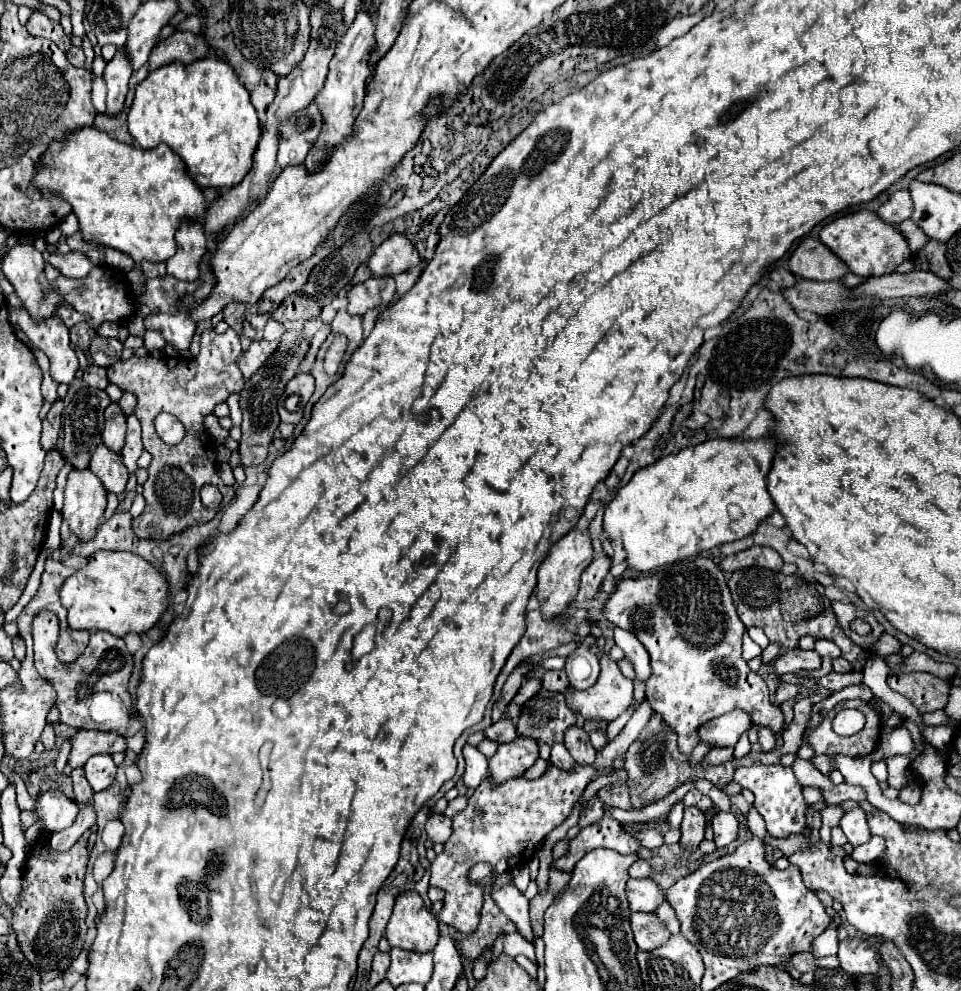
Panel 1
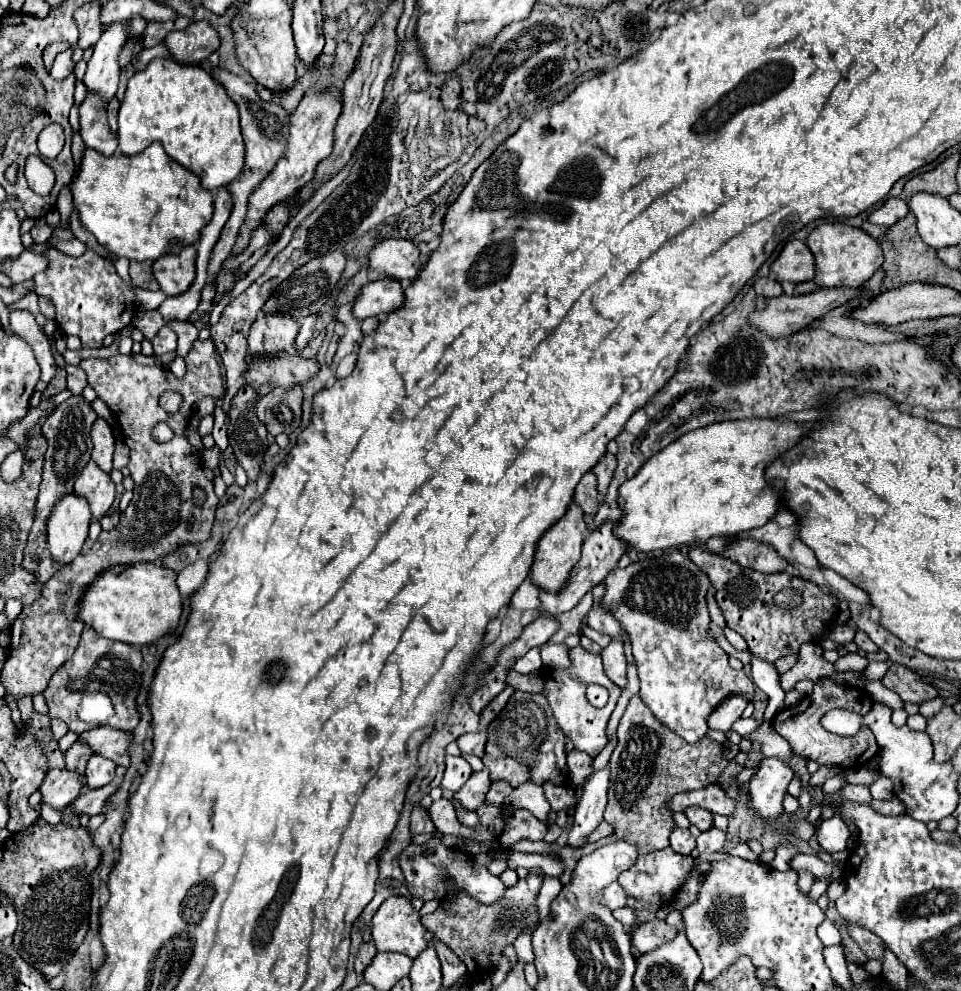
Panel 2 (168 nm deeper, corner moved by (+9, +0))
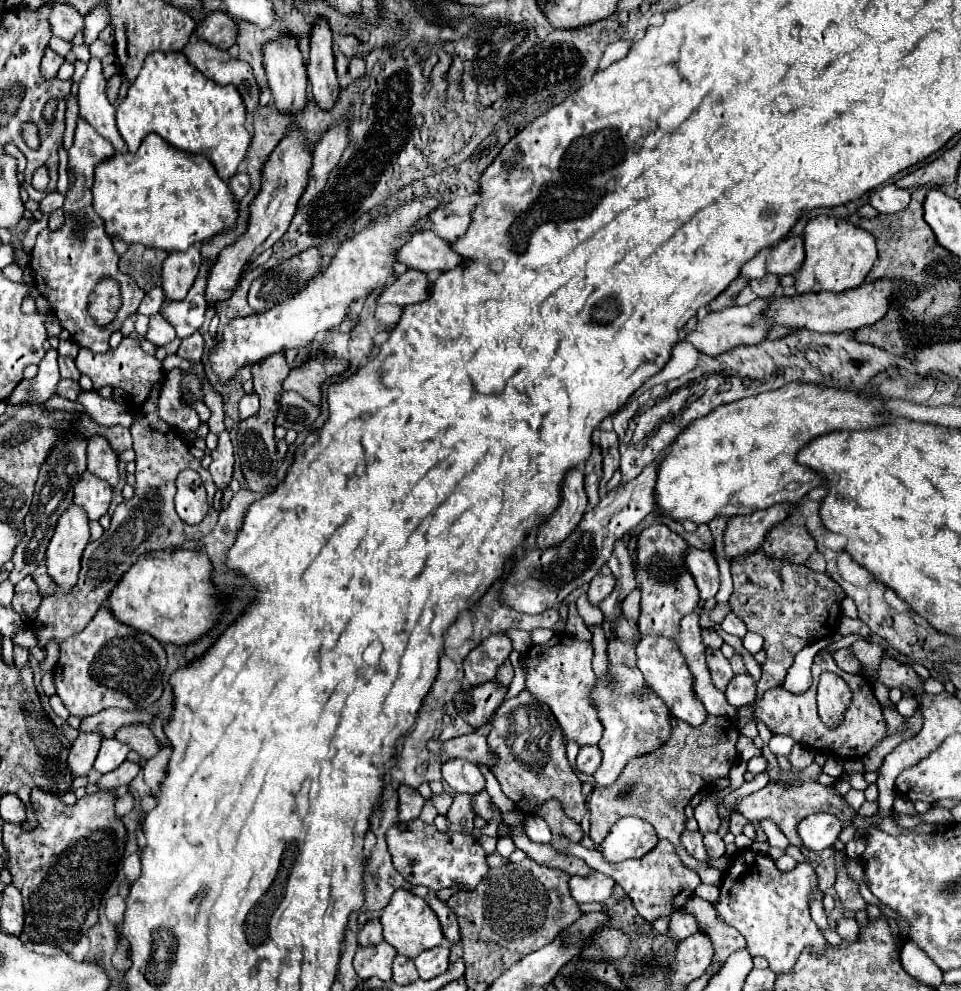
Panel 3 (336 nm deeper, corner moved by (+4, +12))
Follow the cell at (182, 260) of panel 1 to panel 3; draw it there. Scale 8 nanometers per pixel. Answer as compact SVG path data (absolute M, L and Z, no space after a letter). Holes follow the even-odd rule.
M196 246L184 252L172 252L168 260L164 260L162 268L162 290L168 300L184 300L188 290L192 288L202 258Z

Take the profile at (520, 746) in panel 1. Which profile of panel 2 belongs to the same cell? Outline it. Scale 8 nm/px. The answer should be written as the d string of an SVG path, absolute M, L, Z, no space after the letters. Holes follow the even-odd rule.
M489 768L481 770L481 772L473 772L473 776L467 780L467 784L459 792L455 792L455 800L459 800L467 810L477 810L479 804L483 804L489 788L491 788Z

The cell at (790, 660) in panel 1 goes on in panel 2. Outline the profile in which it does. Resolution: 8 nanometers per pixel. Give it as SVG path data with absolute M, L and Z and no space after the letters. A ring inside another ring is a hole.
M815 642L803 644L799 650L799 660L789 671L781 674L781 686L785 692L789 692L800 680L813 680L817 682L823 676L829 676L835 672L833 664L823 658L823 648Z

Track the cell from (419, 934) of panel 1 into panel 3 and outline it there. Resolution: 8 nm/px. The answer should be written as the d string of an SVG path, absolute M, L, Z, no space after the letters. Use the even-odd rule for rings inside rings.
M400 890L392 894L388 906L382 910L380 922L384 926L384 940L392 944L398 954L404 954L408 958L416 958L422 950L434 948L444 940L440 922L436 920L436 914L428 908L426 900L410 894L408 890Z

